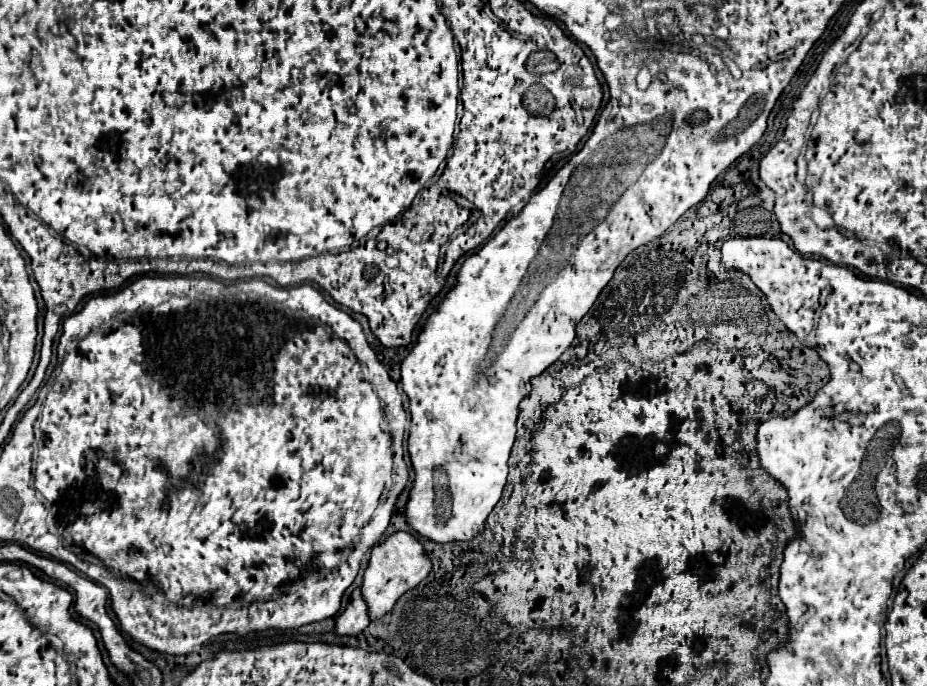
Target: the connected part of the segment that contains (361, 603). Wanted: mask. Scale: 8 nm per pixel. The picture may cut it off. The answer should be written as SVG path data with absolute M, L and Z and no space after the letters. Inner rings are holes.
M354 589L348 607L336 617L338 635L358 635L370 623L370 611L362 597L362 589Z

